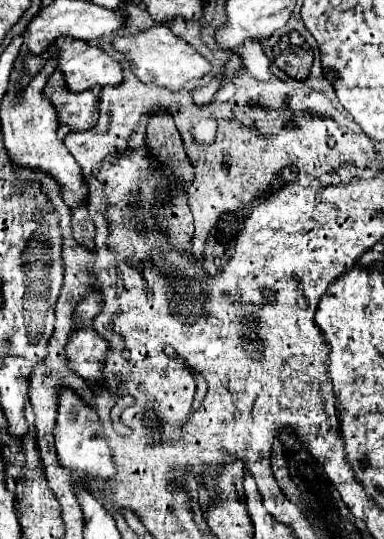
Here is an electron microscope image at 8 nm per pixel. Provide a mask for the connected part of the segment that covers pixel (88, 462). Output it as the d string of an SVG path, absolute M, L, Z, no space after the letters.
M69 388L59 390L59 418L55 426L55 446L57 446L59 462L65 468L73 468L103 478L115 474L115 464L111 462L111 448L107 446L101 428L103 426L93 408L89 408L73 390Z

